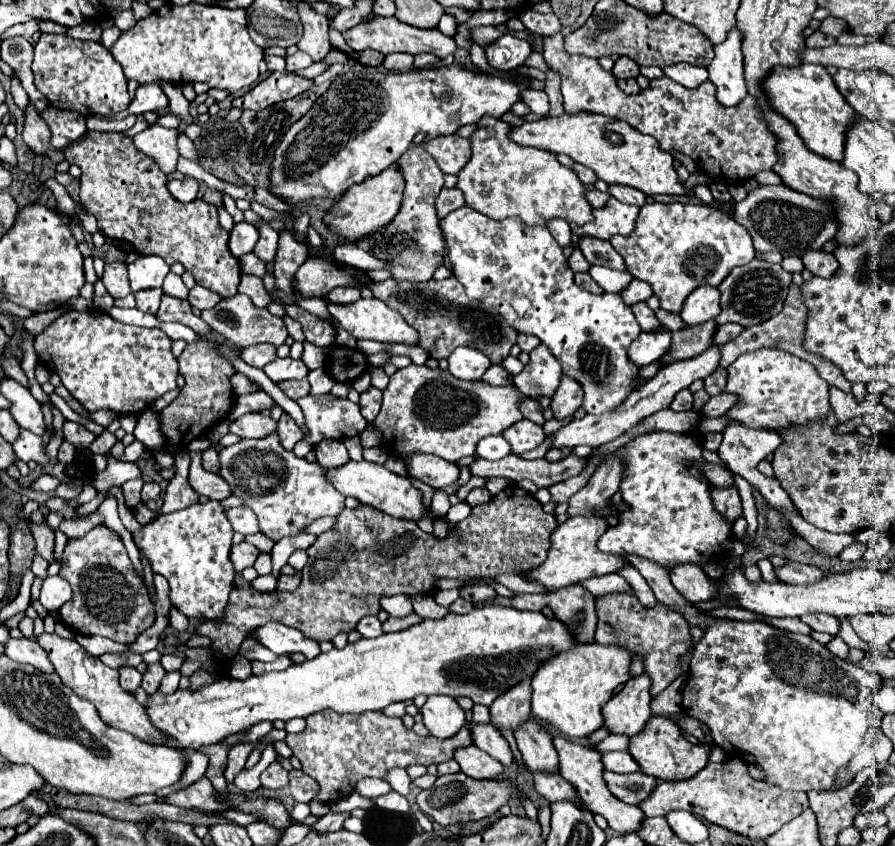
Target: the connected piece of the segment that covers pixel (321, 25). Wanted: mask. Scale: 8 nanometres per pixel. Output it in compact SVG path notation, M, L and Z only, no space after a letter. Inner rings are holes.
M299 2L297 10L303 24L303 38L297 46L299 50L307 52L315 62L321 62L331 52L327 18L323 14L317 14L307 2Z

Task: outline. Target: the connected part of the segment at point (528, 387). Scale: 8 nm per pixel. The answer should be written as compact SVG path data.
M542 343L529 356L529 364L513 378L515 386L529 398L553 396L561 382L559 360Z

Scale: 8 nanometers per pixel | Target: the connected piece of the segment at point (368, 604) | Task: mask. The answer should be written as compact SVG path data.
M509 486L491 498L491 502L475 506L471 514L459 522L463 542L457 542L455 536L435 540L433 534L421 532L415 522L395 520L361 504L349 510L349 514L343 510L335 526L319 534L307 548L309 562L301 570L301 584L297 590L259 592L251 584L239 584L229 596L225 622L203 622L197 634L207 636L213 652L223 658L233 658L243 638L247 638L253 628L267 622L297 628L317 642L333 640L339 632L355 630L363 616L379 614L379 600L383 596L427 596L439 590L437 580L441 578L481 578L499 572L515 574L517 570L543 564L551 534L557 526L557 518L543 512L541 504L519 486Z

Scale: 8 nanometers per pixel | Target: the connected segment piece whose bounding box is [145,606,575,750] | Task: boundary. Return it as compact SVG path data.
M483 606L475 608L469 614L447 614L441 620L423 620L417 626L411 626L403 632L381 634L373 640L357 640L349 642L345 648L333 648L331 652L323 652L313 660L305 660L303 664L291 664L283 672L263 672L259 676L251 674L245 680L237 680L231 676L221 676L207 684L205 688L177 690L173 696L161 696L155 692L149 696L145 710L155 728L165 734L163 746L181 748L181 750L199 750L203 746L219 744L225 738L245 732L251 726L269 720L291 720L291 718L307 718L313 712L333 710L339 714L363 714L373 710L383 710L393 702L405 702L415 698L417 694L445 694L445 696L467 696L475 704L491 706L491 702L521 682L525 676L533 676L541 662L557 656L575 646L575 640L567 626L559 620L549 620L541 612L523 612L505 606Z

